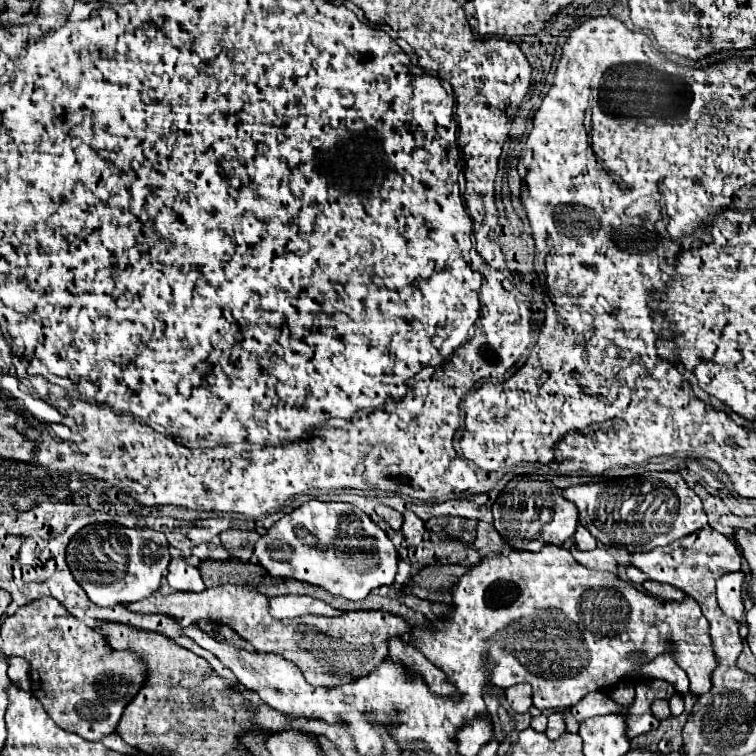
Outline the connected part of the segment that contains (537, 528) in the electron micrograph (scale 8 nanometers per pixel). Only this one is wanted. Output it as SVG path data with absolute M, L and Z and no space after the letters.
M538 476L512 478L492 506L494 528L512 550L538 552L542 544L562 546L574 536L574 530L578 526L578 510L572 502L566 502L562 490L558 490L550 480L534 478Z

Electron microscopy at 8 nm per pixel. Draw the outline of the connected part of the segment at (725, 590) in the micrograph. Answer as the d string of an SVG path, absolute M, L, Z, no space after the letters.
M730 572L730 574L724 574L722 578L718 578L716 582L716 598L718 598L718 606L722 608L722 612L730 618L736 618L736 621L740 623L739 634L742 639L746 639L749 628L747 623L740 622L742 614L745 613L744 602L742 602L742 590L744 590L744 574L742 572Z

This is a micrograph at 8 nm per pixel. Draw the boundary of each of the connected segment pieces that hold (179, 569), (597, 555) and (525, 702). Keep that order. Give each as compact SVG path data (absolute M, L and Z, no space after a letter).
M174 554L172 560L170 560L170 566L168 566L168 576L166 576L168 584L178 590L178 592L186 592L186 590L192 590L192 592L202 592L206 586L202 582L202 576L198 572L198 568L190 566L188 562L182 560L180 554Z
M572 546L572 556L584 564L586 568L592 568L592 570L606 570L606 572L612 572L612 574L618 574L618 562L606 552L606 550L590 550L590 552L580 552L576 550L576 546Z
M528 682L516 684L506 690L506 702L516 712L526 712L532 706L532 688Z

